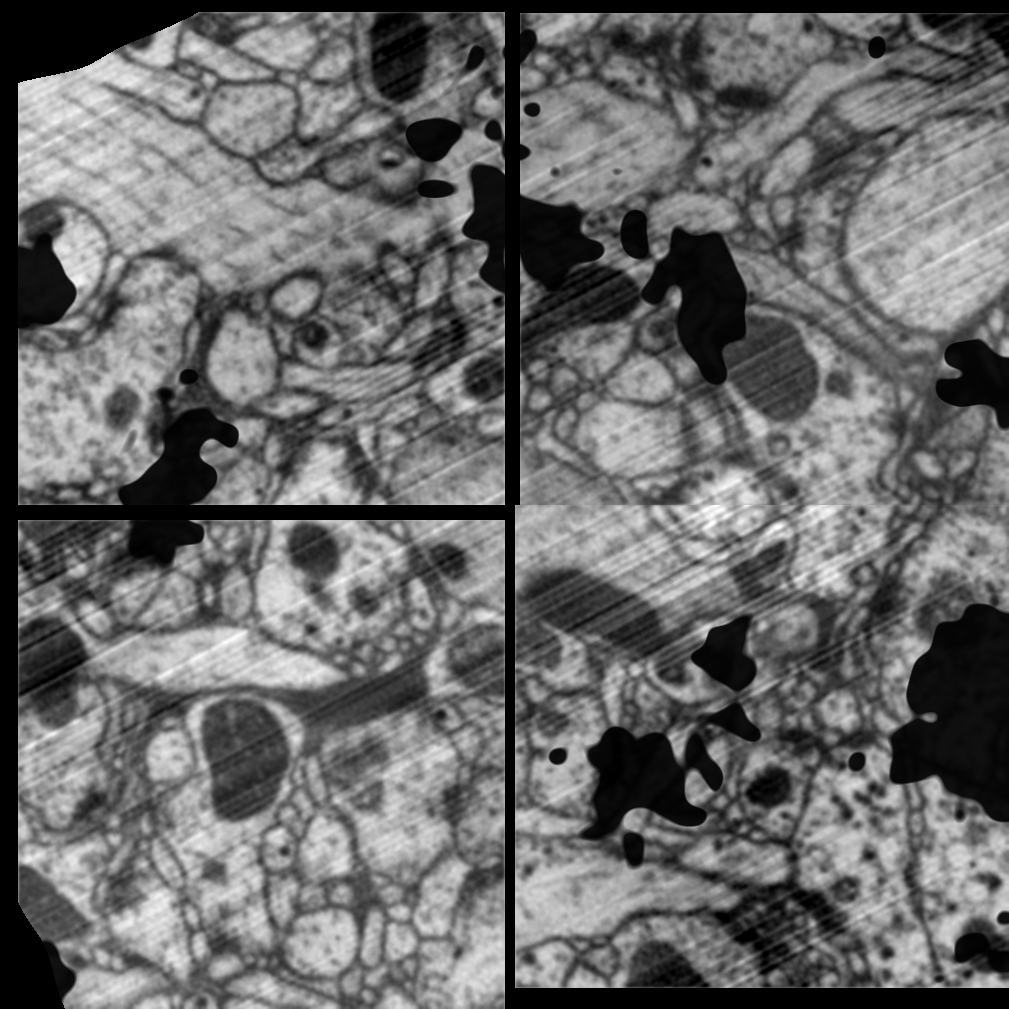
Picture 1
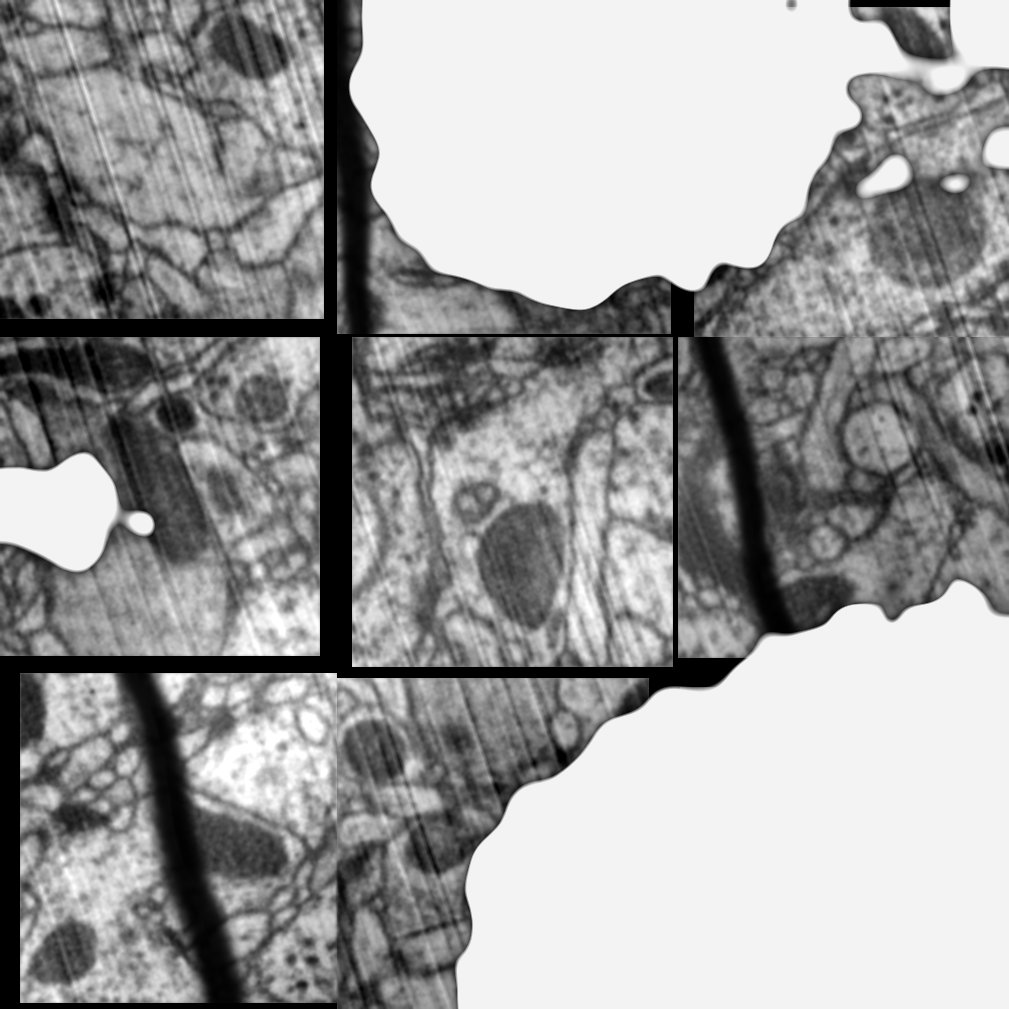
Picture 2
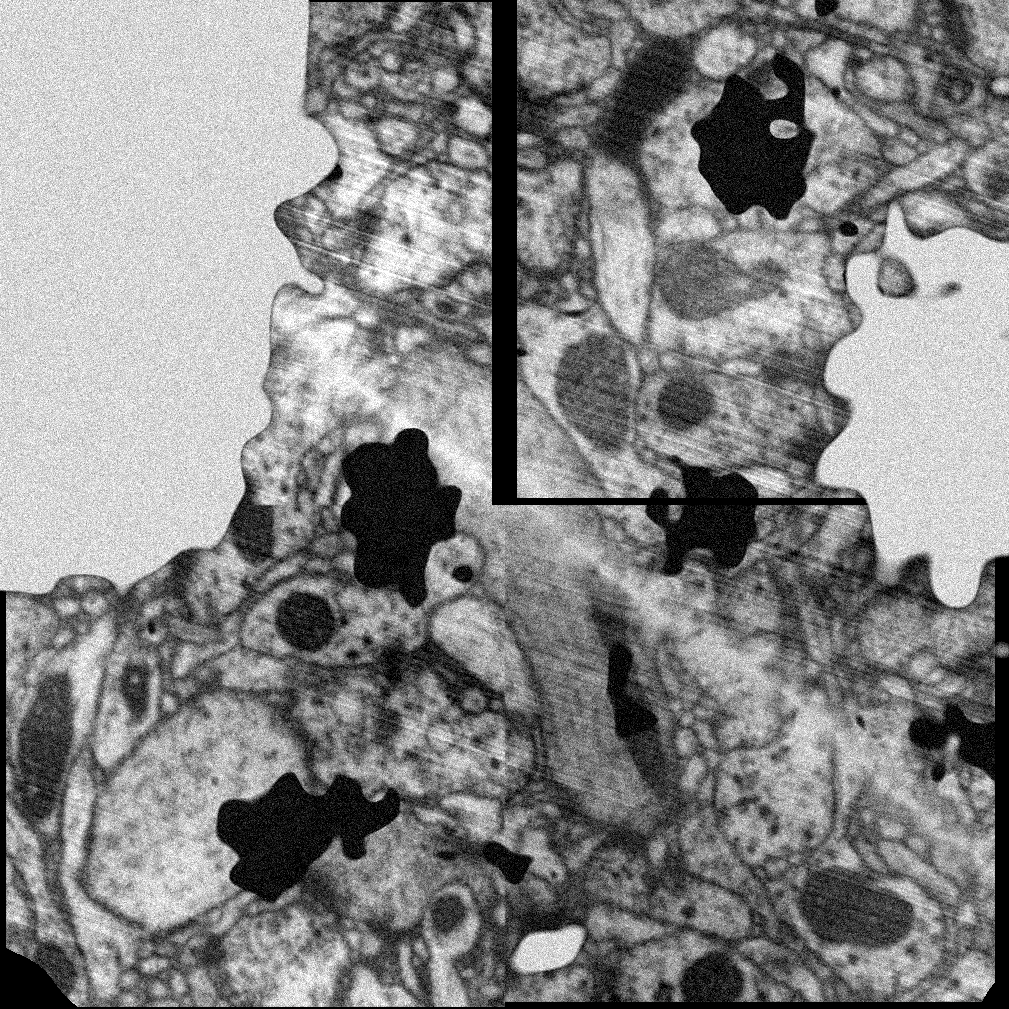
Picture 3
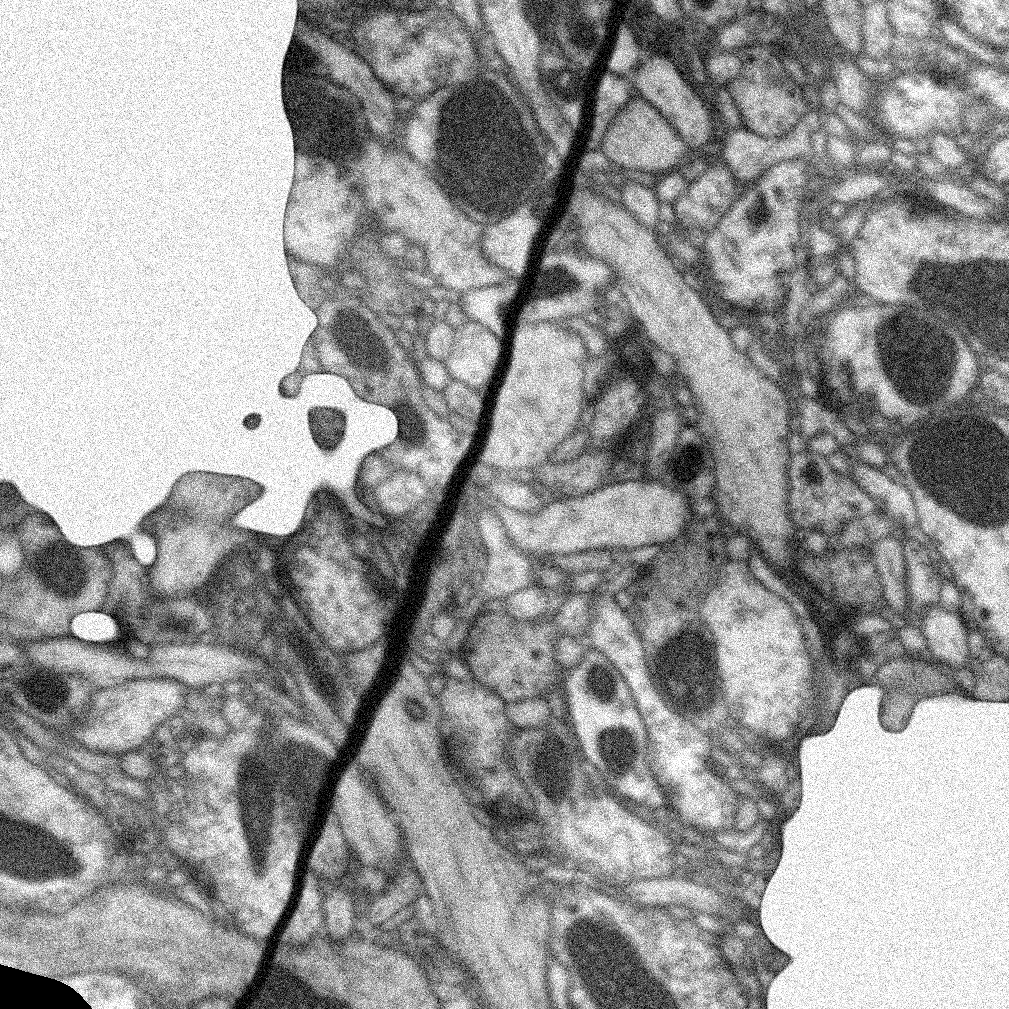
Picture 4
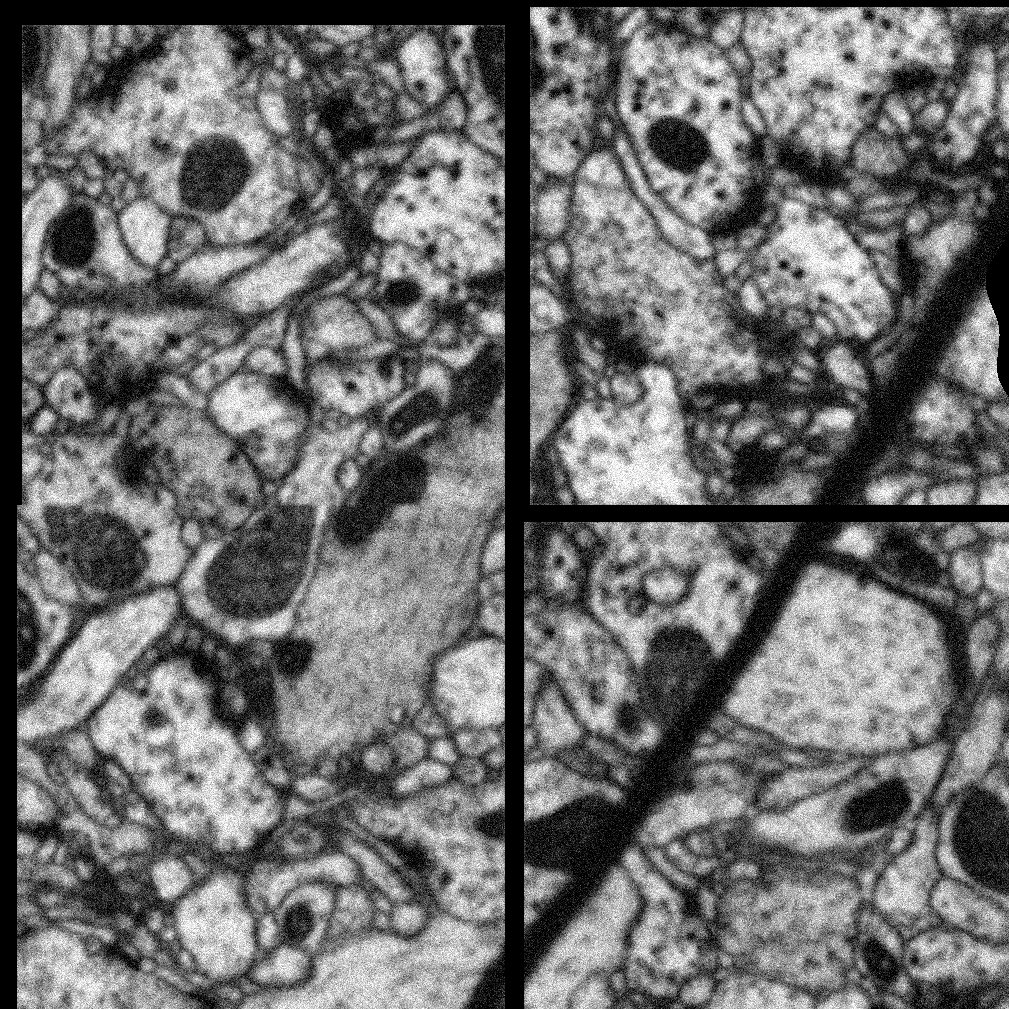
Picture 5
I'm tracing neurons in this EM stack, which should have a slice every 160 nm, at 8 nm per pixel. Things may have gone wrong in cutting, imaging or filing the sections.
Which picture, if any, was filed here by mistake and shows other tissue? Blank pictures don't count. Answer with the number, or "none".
4

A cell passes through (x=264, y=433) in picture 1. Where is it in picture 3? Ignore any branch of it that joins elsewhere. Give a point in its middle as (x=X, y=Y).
(x=395, y=136)

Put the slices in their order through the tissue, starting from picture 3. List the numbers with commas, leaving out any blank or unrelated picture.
3, 5, 1, 2

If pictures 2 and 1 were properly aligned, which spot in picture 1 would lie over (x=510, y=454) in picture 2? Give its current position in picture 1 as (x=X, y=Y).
(x=851, y=428)

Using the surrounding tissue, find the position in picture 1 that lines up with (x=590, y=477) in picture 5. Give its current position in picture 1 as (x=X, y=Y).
(x=797, y=530)

